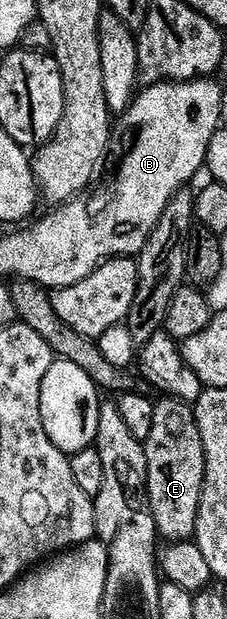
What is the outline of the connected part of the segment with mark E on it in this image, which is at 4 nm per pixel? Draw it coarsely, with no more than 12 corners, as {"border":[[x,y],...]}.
{"border":[[159,398],[144,446],[157,534],[193,536],[206,480],[193,406]]}

